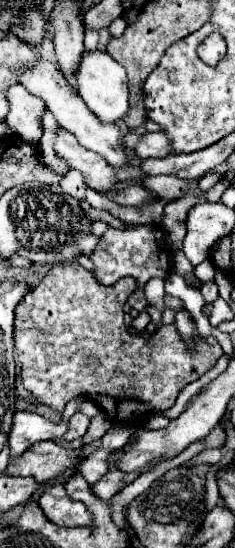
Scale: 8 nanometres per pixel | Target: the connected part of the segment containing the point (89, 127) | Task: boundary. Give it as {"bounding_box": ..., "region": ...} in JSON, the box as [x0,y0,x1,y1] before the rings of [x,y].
{"bounding_box":[20,62,128,168],"region":[[[42,62],[40,66],[36,68],[30,68],[22,78],[20,78],[20,84],[24,84],[32,94],[40,96],[48,110],[54,114],[54,118],[58,120],[58,124],[62,128],[66,128],[68,132],[76,134],[78,142],[92,150],[92,152],[98,152],[100,156],[104,156],[114,168],[122,168],[128,164],[128,156],[126,156],[126,148],[122,144],[122,132],[116,124],[100,124],[100,120],[96,120],[96,116],[88,110],[88,106],[84,104],[84,100],[78,96],[76,88],[70,86],[66,82],[66,78],[62,76],[62,72],[50,64],[50,62]]]}

